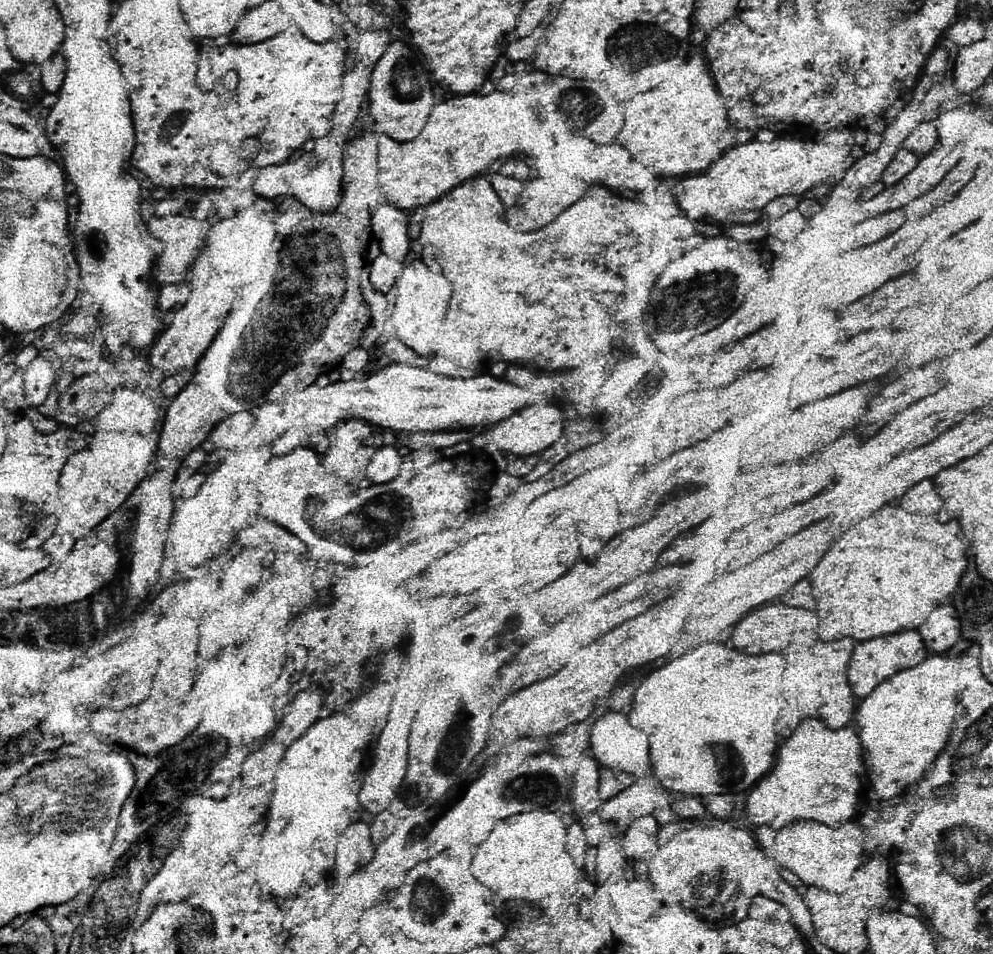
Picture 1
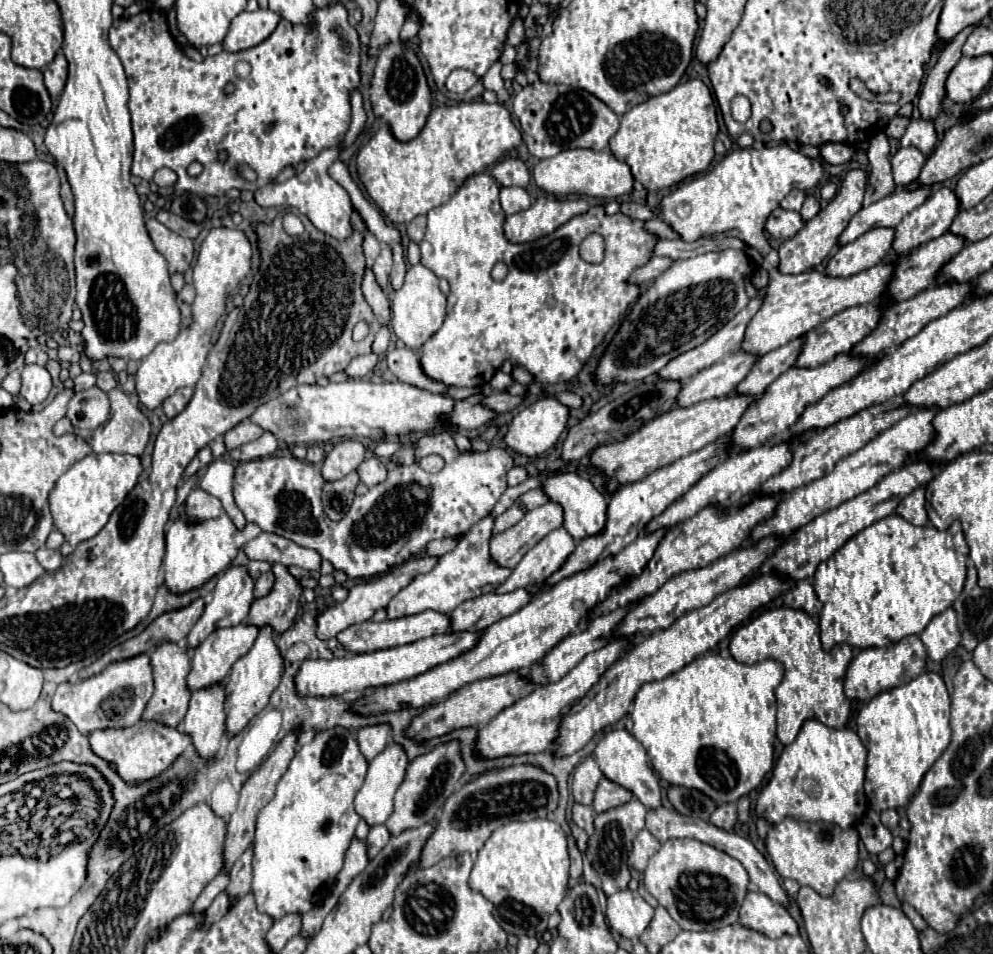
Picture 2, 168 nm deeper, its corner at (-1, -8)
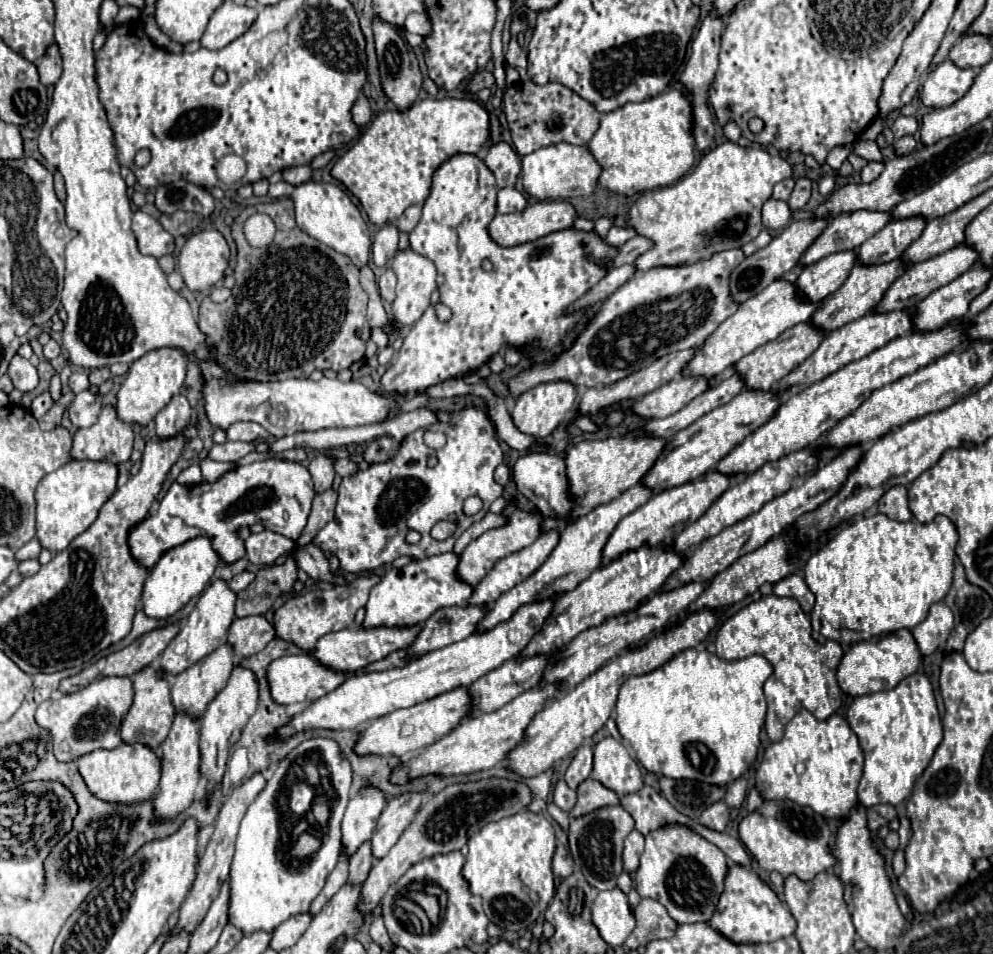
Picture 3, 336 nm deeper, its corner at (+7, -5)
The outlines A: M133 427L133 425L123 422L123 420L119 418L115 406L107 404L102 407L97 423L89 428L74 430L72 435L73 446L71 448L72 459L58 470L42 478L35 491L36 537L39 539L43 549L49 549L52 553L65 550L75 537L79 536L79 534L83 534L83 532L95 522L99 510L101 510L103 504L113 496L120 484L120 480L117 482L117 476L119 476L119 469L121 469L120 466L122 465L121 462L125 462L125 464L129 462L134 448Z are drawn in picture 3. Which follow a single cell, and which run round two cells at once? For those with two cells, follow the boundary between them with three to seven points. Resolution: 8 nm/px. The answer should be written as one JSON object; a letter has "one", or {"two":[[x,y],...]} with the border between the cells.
{"A":{"two":[[72,459],[103,459],[115,462],[119,466]]}}

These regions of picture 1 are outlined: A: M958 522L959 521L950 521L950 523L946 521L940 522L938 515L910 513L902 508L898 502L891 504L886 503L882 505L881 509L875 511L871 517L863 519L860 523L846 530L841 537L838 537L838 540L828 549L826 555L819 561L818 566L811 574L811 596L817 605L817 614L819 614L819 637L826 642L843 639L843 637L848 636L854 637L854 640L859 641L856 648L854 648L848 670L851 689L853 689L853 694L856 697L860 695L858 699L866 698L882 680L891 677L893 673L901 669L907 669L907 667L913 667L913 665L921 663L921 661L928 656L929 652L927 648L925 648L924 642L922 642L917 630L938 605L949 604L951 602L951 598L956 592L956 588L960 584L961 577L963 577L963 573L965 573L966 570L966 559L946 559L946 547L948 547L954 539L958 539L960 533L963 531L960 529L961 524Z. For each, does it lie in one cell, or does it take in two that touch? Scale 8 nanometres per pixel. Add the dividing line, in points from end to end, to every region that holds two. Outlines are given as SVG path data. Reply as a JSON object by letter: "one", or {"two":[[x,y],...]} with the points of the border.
{"A":{"two":[[916,630],[913,628],[902,628],[887,635],[873,636],[859,641]]}}

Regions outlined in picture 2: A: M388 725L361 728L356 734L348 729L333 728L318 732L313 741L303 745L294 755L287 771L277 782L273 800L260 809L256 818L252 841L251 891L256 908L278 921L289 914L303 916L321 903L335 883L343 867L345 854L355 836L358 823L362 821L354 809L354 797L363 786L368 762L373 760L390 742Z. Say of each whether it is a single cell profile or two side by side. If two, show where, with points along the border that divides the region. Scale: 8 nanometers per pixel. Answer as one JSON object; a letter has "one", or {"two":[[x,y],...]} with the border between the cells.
{"A":{"two":[[356,734],[355,738],[358,749],[368,761]]}}

